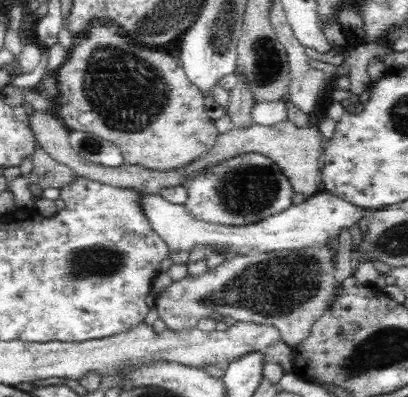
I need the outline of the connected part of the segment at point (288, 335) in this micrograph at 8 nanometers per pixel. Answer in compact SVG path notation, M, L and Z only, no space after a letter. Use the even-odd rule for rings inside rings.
M304 249L299 251L276 251L251 253L237 256L227 263L208 269L199 278L173 281L163 292L154 294L150 301L157 314L169 329L196 327L199 317L213 317L216 313L235 320L257 321L257 324L275 325L288 347L299 346L309 336L313 323L327 310L326 300L334 287L334 261L327 249Z

